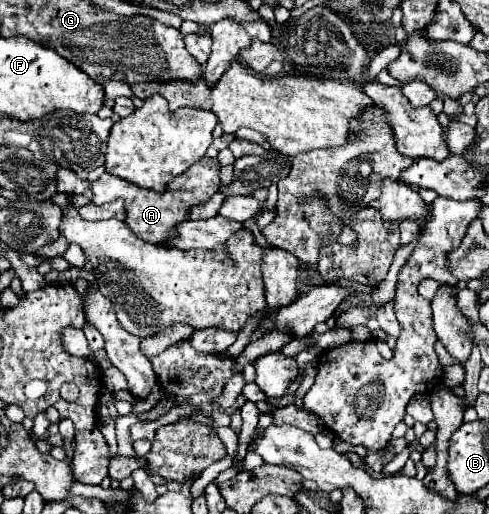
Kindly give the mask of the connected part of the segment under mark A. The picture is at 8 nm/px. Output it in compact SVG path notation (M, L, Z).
M204 157L198 163L194 163L184 175L174 179L164 193L142 189L130 181L124 181L110 173L104 173L98 181L92 183L92 193L94 193L92 203L104 205L114 199L124 199L124 207L126 207L126 215L128 215L126 225L130 227L130 231L134 231L140 239L150 241L150 243L168 243L170 239L174 239L178 223L188 219L190 209L200 203L206 203L220 189L218 169L220 169L218 159Z

